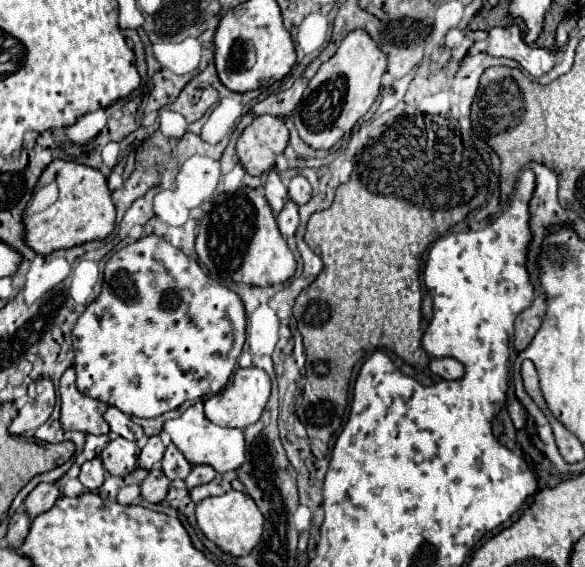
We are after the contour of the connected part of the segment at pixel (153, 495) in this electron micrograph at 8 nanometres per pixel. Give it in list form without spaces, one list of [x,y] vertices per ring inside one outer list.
[[[152,468],[140,484],[140,492],[148,502],[160,502],[168,494],[168,484],[170,480],[164,476],[164,472],[160,468]]]

